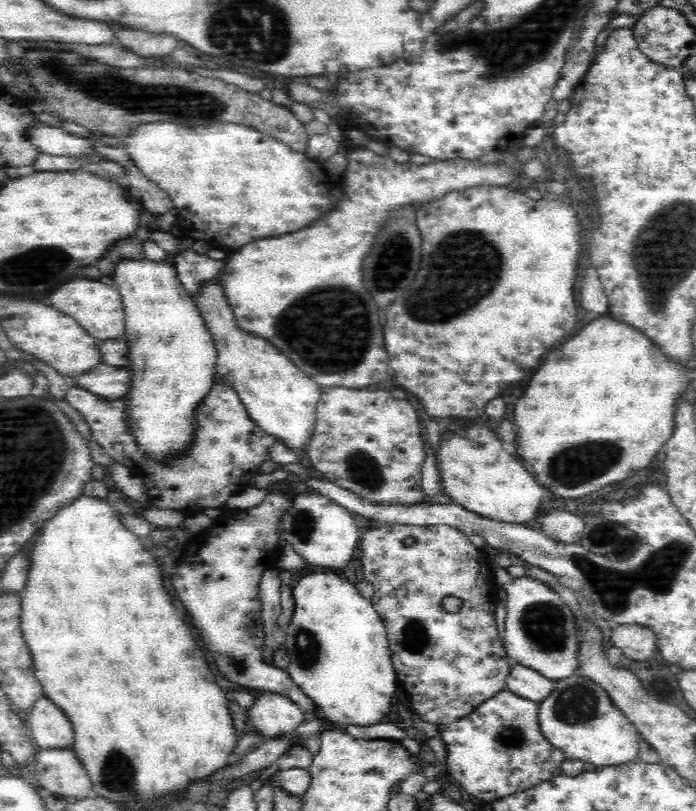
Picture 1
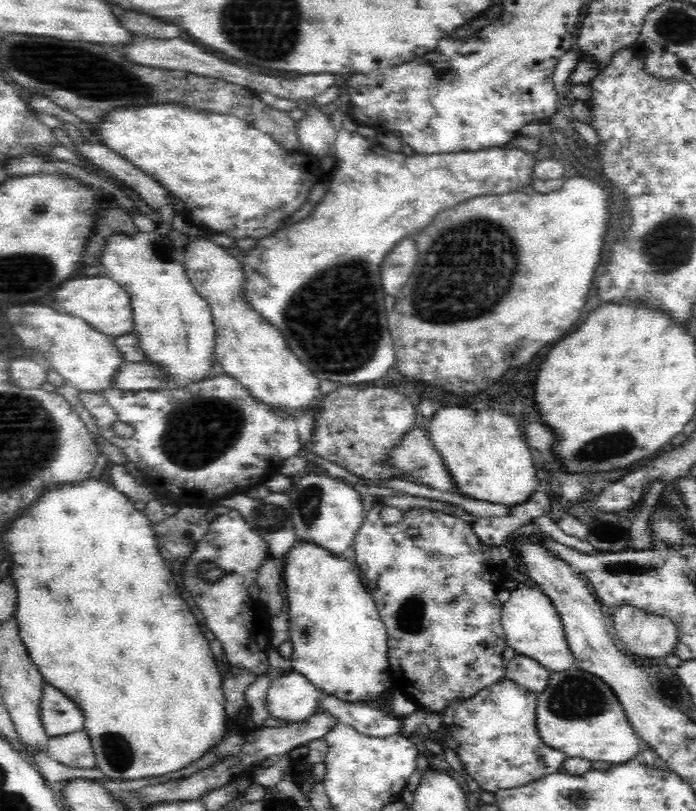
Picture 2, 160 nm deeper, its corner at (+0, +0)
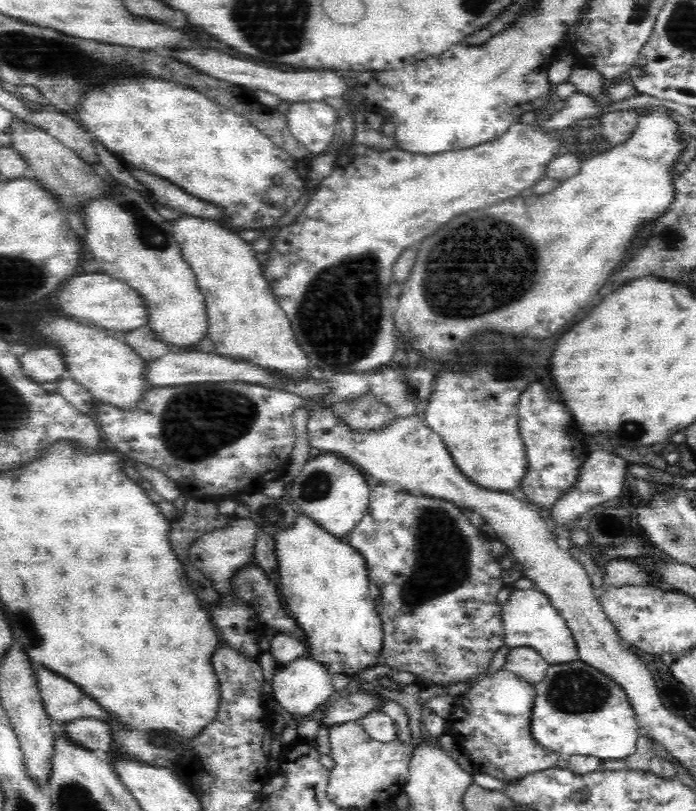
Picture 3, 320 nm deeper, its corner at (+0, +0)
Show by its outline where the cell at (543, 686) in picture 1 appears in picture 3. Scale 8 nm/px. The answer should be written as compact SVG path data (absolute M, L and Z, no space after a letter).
M519 646L514 649L510 648L503 669L535 685L544 680L550 665L536 649Z

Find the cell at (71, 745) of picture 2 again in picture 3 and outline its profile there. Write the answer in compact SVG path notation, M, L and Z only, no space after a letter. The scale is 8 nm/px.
M78 718L63 725L60 733L66 733L66 740L82 746L90 753L108 752L111 750L110 723L96 718Z

